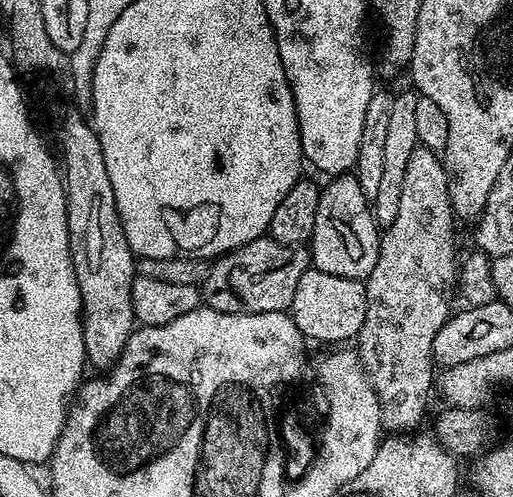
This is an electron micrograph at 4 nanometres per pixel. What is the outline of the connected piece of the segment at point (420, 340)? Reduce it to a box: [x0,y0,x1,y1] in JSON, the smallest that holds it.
[358,146,458,434]

